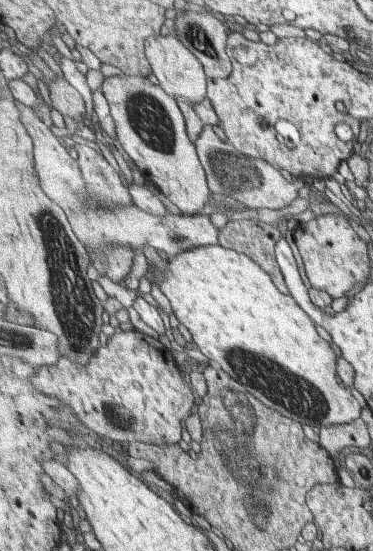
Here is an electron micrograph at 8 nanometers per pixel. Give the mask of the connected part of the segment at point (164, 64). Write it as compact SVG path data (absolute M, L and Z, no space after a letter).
M171 29L168 35L150 36L148 38L148 60L154 67L154 74L158 77L160 84L170 95L176 99L184 98L190 103L201 102L209 97L208 86L210 77L205 65L195 53L180 40L175 29Z

